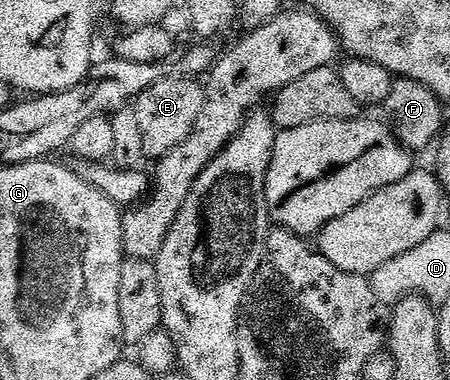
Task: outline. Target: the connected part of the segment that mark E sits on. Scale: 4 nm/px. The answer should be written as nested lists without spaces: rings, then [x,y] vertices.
[[[193,77],[161,79],[135,100],[139,113],[139,129],[143,132],[143,149],[150,160],[161,159],[171,153],[175,145],[183,145],[183,141],[187,141],[187,133],[195,129],[195,121],[203,110],[204,100],[205,88]]]

